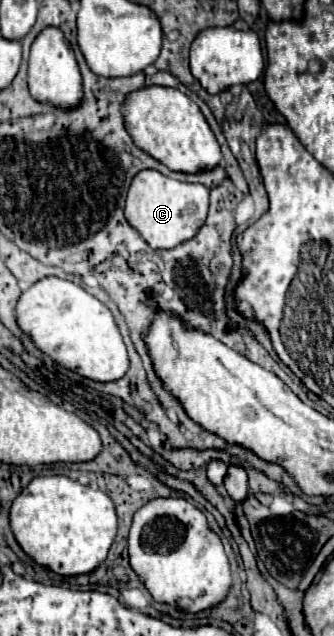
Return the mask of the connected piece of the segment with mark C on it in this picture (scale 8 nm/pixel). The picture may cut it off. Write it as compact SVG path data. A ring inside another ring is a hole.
M145 169L133 177L133 183L127 193L125 217L131 227L139 231L139 235L153 249L173 249L197 235L207 219L209 209L209 189L203 185L181 183L161 175L159 171Z

